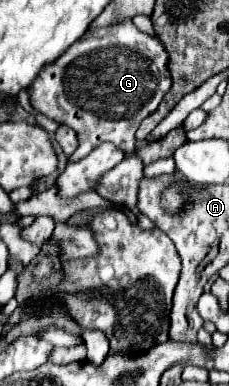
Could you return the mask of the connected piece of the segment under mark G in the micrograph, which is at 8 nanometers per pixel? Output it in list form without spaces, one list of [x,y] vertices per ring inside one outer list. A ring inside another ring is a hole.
[[[133,22],[97,28],[77,40],[57,62],[41,70],[29,88],[31,104],[55,122],[65,122],[77,132],[79,148],[69,156],[77,162],[103,142],[113,142],[125,154],[135,152],[135,130],[157,110],[163,96],[171,90],[169,54],[159,40],[141,32]],[[97,110],[115,110],[109,114]],[[117,112],[129,112],[119,116]]]

